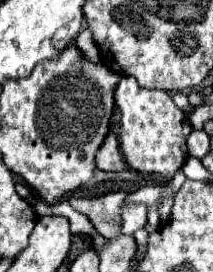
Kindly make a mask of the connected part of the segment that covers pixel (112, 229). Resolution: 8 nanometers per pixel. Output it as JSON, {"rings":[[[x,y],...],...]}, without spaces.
{"rings":[[[117,191],[117,193],[109,193],[103,197],[95,197],[95,199],[69,197],[67,201],[71,207],[87,215],[101,235],[117,237],[121,235],[119,233],[119,209],[127,195],[129,195],[127,191]]]}

